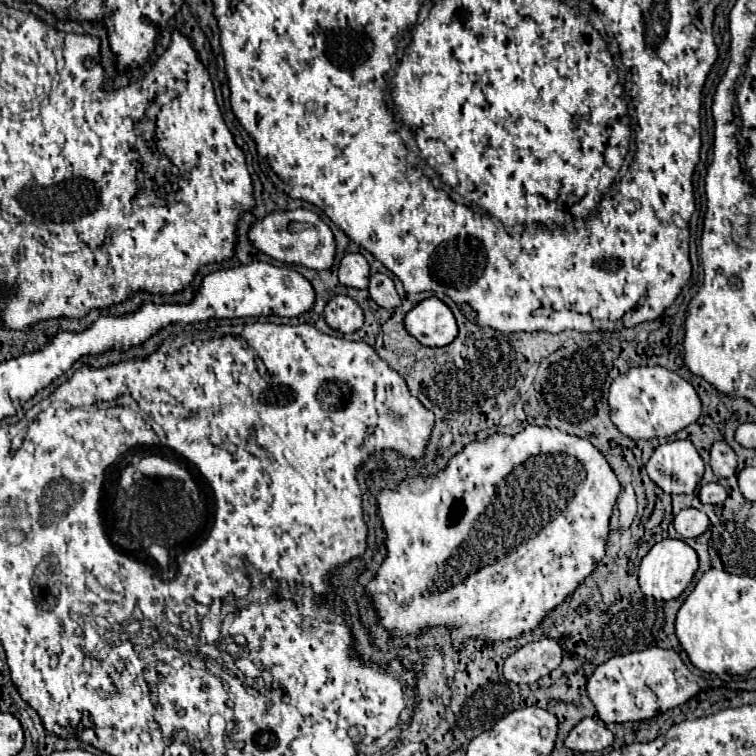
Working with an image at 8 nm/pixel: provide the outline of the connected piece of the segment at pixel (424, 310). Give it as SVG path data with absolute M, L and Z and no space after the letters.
M438 297L424 299L406 315L406 329L422 345L444 347L458 335L458 325L450 307Z

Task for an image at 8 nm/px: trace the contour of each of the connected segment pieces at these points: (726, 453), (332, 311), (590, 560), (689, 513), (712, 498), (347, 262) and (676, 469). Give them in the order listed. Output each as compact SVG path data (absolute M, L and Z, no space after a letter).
M718 441L710 449L710 465L716 477L732 477L738 467L736 453L724 441Z
M346 295L332 297L324 309L324 317L326 323L340 333L354 333L364 325L364 315L360 305Z
M528 425L516 435L494 433L484 441L472 441L460 453L456 453L440 473L406 479L396 489L380 489L376 495L376 503L378 503L378 517L384 529L386 557L378 573L364 587L366 595L370 595L372 609L378 613L378 623L390 633L390 639L420 635L428 627L446 627L450 629L450 641L456 653L460 653L462 645L468 639L478 639L484 645L494 645L496 641L516 639L524 633L534 631L548 617L552 609L562 605L580 587L580 583L594 571L596 563L604 557L606 537L610 533L608 523L620 489L622 489L620 481L610 469L604 453L600 453L588 439L568 435L560 429L538 427L538 425Z
M682 509L674 517L674 527L682 537L698 537L708 529L708 525L710 525L708 515L698 509Z
M708 483L708 485L702 485L700 491L698 491L698 497L700 501L706 505L716 505L716 503L722 503L726 501L726 489L720 485L720 483Z
M348 253L340 261L338 269L340 283L346 287L354 289L366 289L368 287L368 277L370 277L370 265L360 253Z
M676 439L656 447L646 471L664 493L694 493L704 475L704 461L690 441Z

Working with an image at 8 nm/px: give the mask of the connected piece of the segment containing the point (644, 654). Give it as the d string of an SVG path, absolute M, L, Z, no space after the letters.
M648 647L640 653L618 655L596 667L588 679L588 695L604 723L628 723L652 719L672 707L678 707L706 689L706 681L696 677L676 651Z

